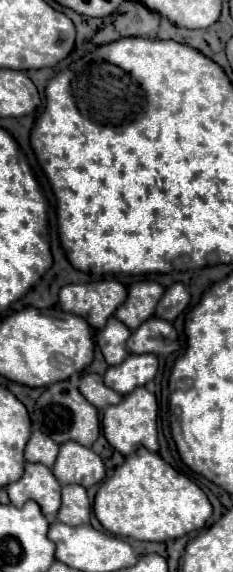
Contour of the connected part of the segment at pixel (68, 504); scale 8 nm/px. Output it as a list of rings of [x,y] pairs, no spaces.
[[[70,484],[62,488],[62,508],[58,510],[58,520],[70,526],[88,524],[90,520],[90,500],[84,486]]]

